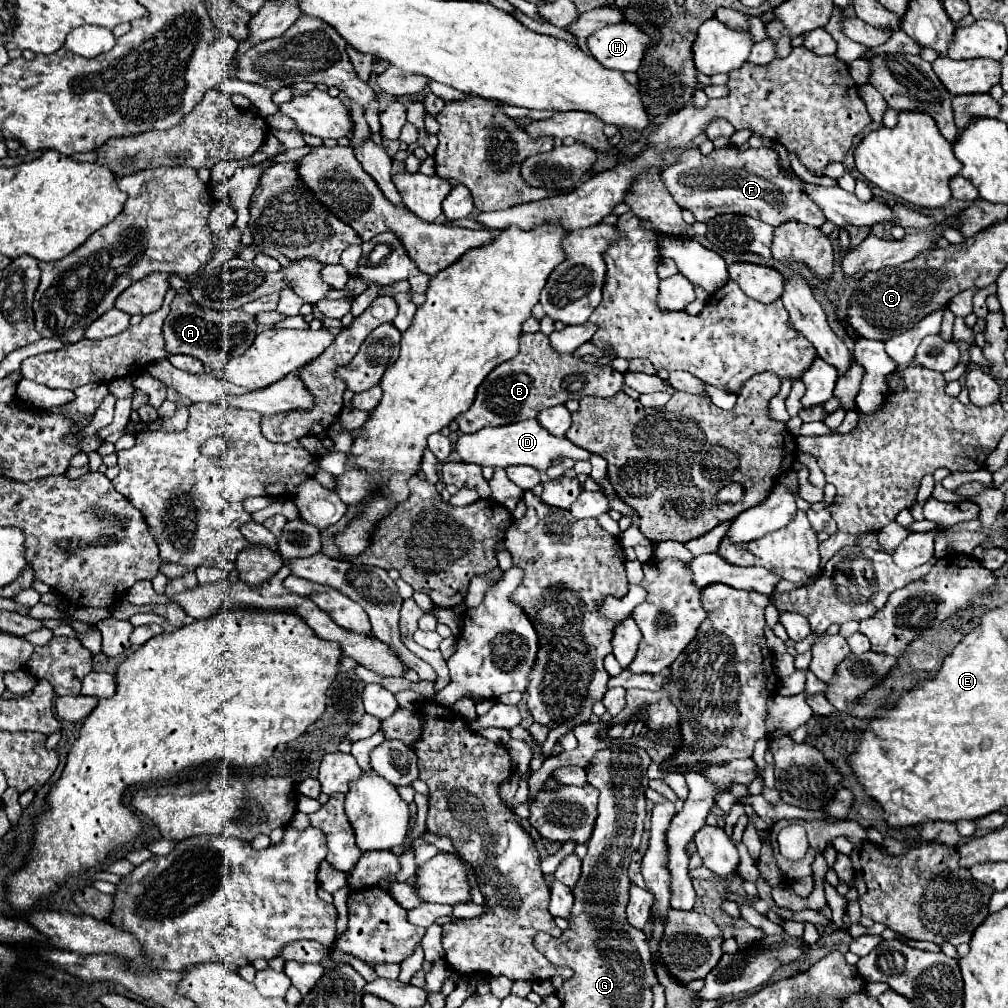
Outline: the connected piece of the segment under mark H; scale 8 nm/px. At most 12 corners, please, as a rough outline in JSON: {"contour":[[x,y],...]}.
{"contour":[[631,22],[597,30],[587,40],[595,60],[637,72],[657,40]]}

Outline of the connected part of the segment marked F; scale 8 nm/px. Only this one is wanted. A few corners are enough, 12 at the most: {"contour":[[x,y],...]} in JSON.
{"contour":[[691,148],[661,180],[699,222],[727,212],[819,228],[769,148]]}

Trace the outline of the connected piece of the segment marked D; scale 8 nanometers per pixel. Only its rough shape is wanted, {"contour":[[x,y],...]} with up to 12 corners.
{"contour":[[537,420],[461,434],[463,462],[537,468],[541,482],[553,458],[589,460],[567,438]]}

